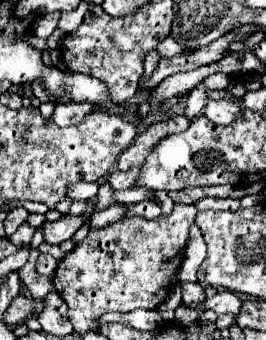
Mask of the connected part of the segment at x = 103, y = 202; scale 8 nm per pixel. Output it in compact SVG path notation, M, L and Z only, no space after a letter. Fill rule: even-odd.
M103 181L101 189L99 189L99 195L95 197L95 209L93 209L93 211L103 211L103 209L115 205L115 197L113 197L113 193L115 193L115 189L109 187L107 181Z

